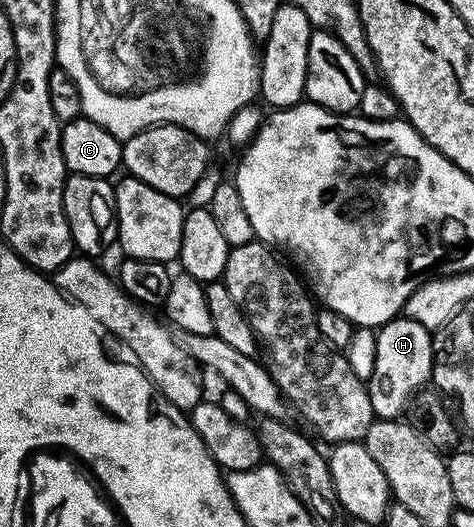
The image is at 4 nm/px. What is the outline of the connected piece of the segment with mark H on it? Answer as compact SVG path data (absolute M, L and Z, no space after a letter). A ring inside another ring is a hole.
M401 314L382 324L376 334L375 370L367 382L371 410L376 419L395 420L410 407L413 397L430 383L435 363L434 333Z

